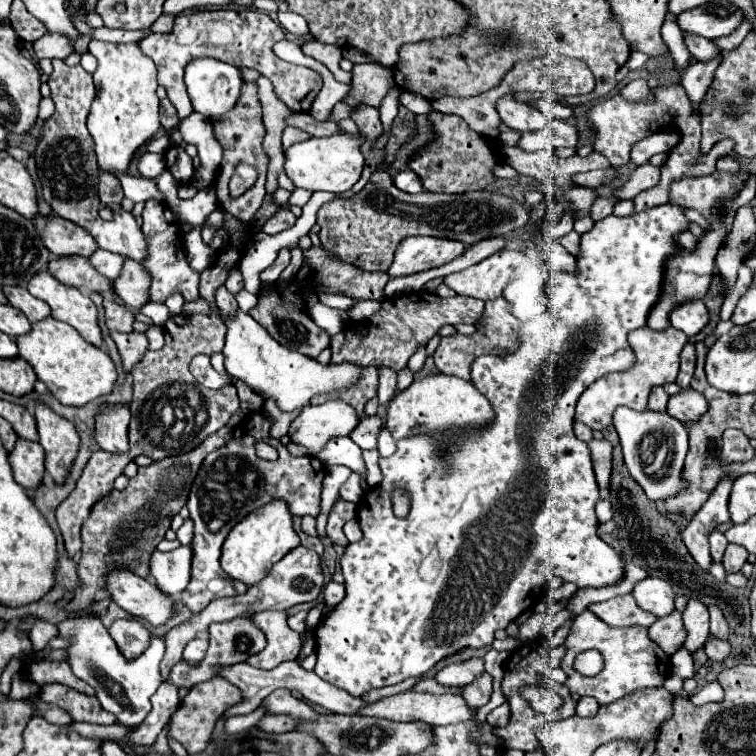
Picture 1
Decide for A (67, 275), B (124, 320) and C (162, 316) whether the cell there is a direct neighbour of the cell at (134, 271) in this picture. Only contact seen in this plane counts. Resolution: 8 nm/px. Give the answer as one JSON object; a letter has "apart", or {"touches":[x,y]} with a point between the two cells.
{"A":{"touches":[112,286]},"B":{"touches":[125,305]},"C":{"touches":[143,305]}}

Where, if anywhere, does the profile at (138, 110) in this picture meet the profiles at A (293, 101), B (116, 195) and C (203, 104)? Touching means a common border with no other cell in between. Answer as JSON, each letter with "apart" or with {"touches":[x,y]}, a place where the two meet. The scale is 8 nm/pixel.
{"A":{"touches":[152,60]},"B":{"touches":[106,171]},"C":"apart"}

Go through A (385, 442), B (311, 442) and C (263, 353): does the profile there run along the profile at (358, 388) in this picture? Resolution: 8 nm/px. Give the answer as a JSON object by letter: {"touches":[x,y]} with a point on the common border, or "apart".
{"A":"apart","B":{"touches":[342,400]},"C":{"touches":[338,389]}}

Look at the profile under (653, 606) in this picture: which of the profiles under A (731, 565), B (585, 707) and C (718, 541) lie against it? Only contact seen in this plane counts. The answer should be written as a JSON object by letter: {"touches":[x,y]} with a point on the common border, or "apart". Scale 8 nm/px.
{"A":"apart","B":"apart","C":"apart"}

